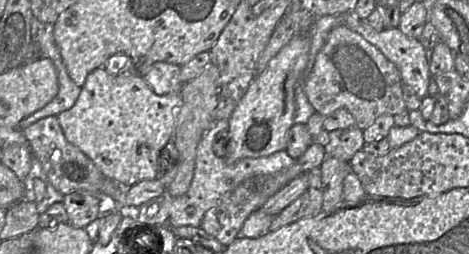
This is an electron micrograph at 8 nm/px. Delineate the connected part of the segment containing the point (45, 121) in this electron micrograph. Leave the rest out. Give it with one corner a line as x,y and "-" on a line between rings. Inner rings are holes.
48,116
22,129
30,150
39,160
54,188
62,195
74,191
100,193
102,184
107,180
95,164
76,146
67,141
57,116

